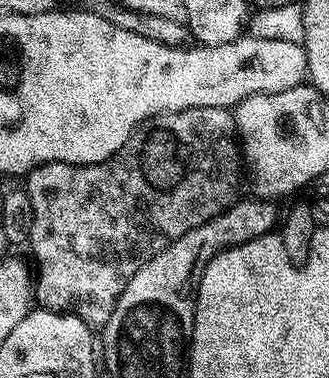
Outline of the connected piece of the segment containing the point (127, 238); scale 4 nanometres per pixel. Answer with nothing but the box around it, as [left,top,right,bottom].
[23,106,243,328]

